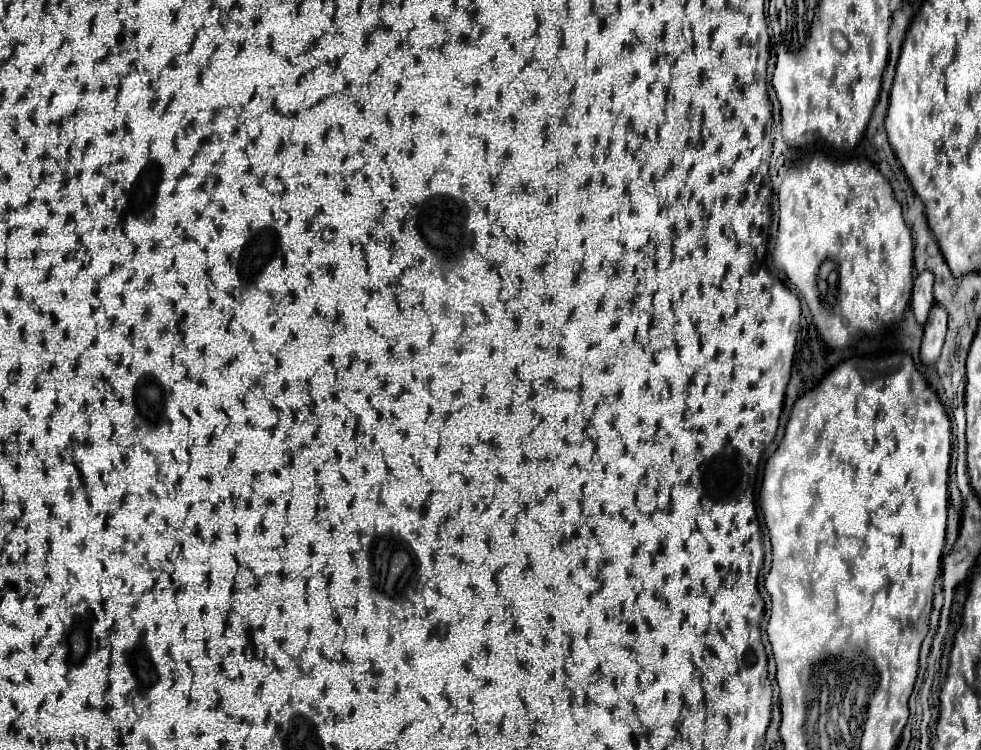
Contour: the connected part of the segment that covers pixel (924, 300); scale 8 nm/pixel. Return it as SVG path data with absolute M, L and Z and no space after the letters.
M925 269L915 277L913 297L911 297L911 307L913 307L915 319L919 325L925 325L933 303L935 303L935 299L933 299L933 273L929 269Z

